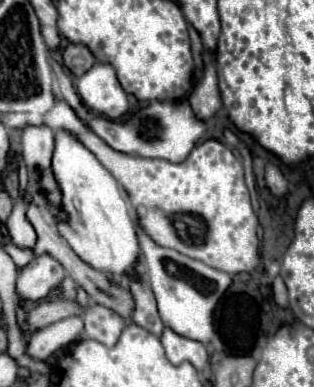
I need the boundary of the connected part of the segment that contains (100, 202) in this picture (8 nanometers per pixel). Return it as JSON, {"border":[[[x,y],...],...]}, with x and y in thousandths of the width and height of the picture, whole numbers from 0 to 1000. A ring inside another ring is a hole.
{"border":[[[204,336],[178,341],[166,444],[197,491],[204,543],[217,548],[217,574],[178,574],[178,589],[217,620],[248,667],[299,698],[350,703],[363,713],[420,713],[433,677],[446,672],[446,636],[401,506],[369,460],[274,377],[242,362],[242,351]],[[236,517],[255,522],[248,537],[236,532]]]}

